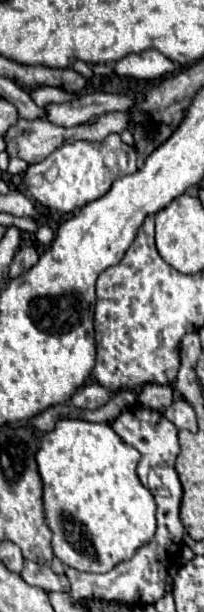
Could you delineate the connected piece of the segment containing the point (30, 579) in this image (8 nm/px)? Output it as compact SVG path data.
M26 562L24 564L24 570L20 574L28 584L32 586L38 586L42 590L68 590L68 580L66 576L60 576L60 574L54 574L48 566L40 566L36 562Z

